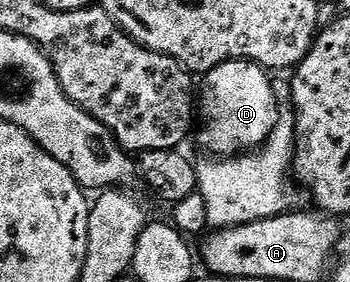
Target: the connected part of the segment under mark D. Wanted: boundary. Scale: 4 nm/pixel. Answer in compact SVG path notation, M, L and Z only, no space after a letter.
M231 59L203 76L204 88L198 91L198 115L204 118L200 143L208 153L216 157L236 157L267 141L276 124L276 98L272 92L273 80L268 79L268 75L258 63Z

